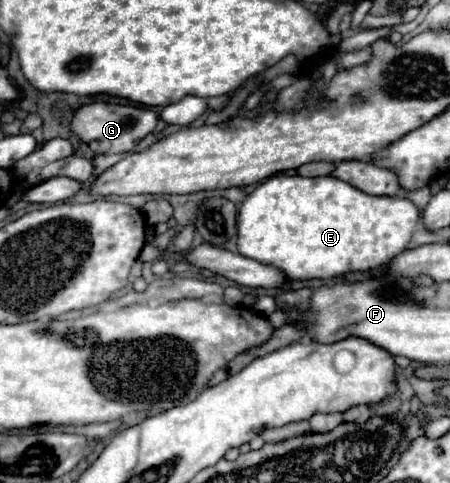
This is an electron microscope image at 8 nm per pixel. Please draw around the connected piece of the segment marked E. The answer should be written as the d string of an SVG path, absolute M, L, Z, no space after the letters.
M284 173L282 175L272 175L266 181L262 181L240 205L240 211L238 211L238 251L244 257L256 259L256 261L266 263L266 265L280 267L294 281L302 281L302 279L334 279L334 277L346 275L346 273L376 269L376 267L388 263L398 253L402 253L406 249L406 245L410 243L410 239L412 239L412 233L414 233L416 223L418 223L418 213L420 213L418 207L410 199L404 199L404 197L374 197L374 195L362 193L360 189L356 189L350 183L346 183L342 179L336 179L332 175L314 177L314 179L308 179L308 177L302 177L302 175L284 175Z

